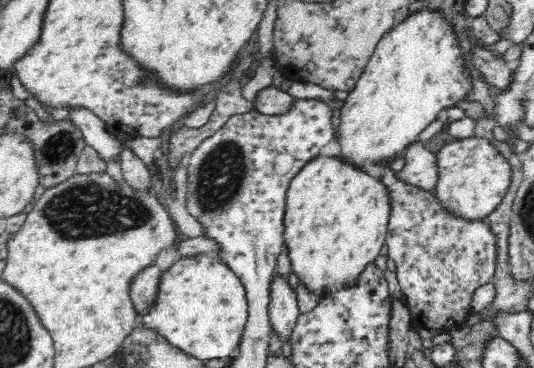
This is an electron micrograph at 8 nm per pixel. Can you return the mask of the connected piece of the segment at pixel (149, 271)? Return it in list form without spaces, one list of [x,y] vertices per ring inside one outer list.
[[[162,254],[160,262],[156,262],[156,264],[148,266],[146,270],[142,270],[140,278],[134,278],[133,288],[130,290],[130,297],[132,297],[132,302],[139,316],[150,314],[152,306],[158,300],[162,272],[166,272],[175,262],[176,256],[174,254]]]

